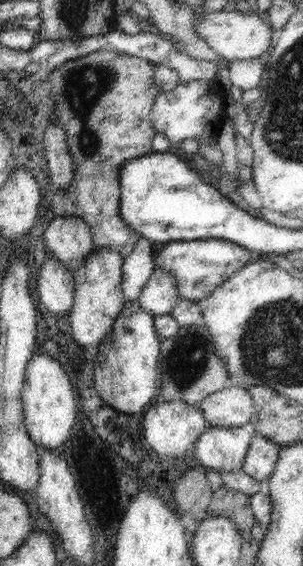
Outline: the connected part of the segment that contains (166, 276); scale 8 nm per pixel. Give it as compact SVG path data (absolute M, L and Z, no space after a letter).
M157 267L138 297L139 305L153 316L169 315L180 299L175 278L170 271Z

